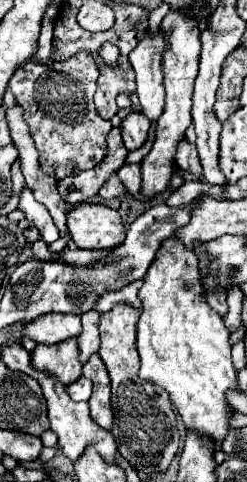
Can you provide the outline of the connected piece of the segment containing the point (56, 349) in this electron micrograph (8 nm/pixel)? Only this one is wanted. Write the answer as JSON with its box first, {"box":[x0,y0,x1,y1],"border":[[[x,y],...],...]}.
{"box":[32,337,82,385],"border":[[[76,337],[72,341],[62,341],[60,345],[38,343],[32,351],[32,363],[36,369],[56,375],[64,385],[70,385],[82,375],[82,365],[78,359],[80,351]]]}

